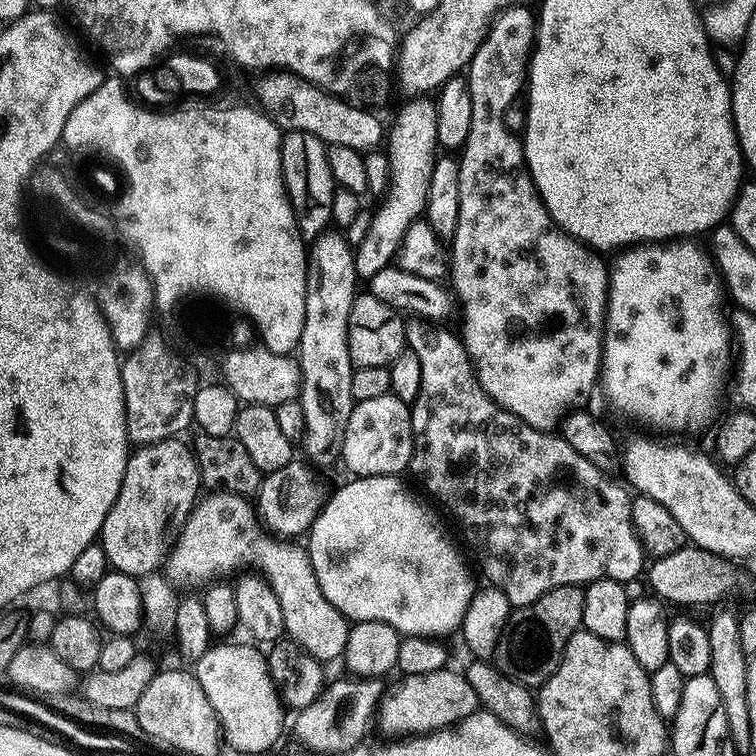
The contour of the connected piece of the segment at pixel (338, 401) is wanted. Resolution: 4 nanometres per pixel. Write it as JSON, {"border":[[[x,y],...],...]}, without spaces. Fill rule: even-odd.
{"border":[[[325,230],[310,244],[308,258],[308,293],[306,318],[298,345],[302,387],[298,397],[306,414],[306,430],[302,441],[307,459],[313,465],[337,463],[344,450],[346,422],[350,422],[352,405],[350,378],[354,371],[348,353],[348,323],[358,295],[358,277],[353,245],[340,230]]]}

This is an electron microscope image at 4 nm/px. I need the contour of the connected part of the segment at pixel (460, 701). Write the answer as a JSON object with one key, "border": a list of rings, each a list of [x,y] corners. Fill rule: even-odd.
{"border":[[[439,668],[430,674],[404,676],[401,684],[390,687],[379,701],[378,722],[388,738],[419,738],[430,732],[465,720],[471,712],[477,711],[478,701],[474,686],[470,686],[464,672],[452,673],[447,668]]]}

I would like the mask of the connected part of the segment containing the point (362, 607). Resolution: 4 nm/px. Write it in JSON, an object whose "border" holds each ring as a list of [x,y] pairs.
{"border":[[[399,475],[394,476],[362,476],[359,478],[349,479],[349,484],[344,484],[340,489],[333,491],[328,497],[328,501],[324,503],[324,509],[318,514],[318,518],[306,536],[306,547],[308,549],[308,557],[312,563],[312,569],[316,575],[318,586],[322,590],[322,594],[326,598],[326,602],[330,602],[330,606],[334,606],[349,621],[359,622],[362,620],[373,620],[374,622],[386,622],[394,629],[394,631],[404,636],[423,636],[425,638],[444,638],[442,636],[451,637],[452,631],[459,629],[464,623],[464,615],[466,614],[466,606],[470,606],[472,596],[478,590],[478,584],[472,581],[472,572],[468,569],[468,564],[464,561],[462,553],[456,549],[454,541],[448,537],[448,532],[444,529],[442,521],[436,517],[436,512],[432,508],[427,508],[406,485],[400,481]]]}

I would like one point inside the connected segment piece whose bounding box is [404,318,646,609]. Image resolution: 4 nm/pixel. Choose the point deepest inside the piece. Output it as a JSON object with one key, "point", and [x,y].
{"point":[534,529]}

